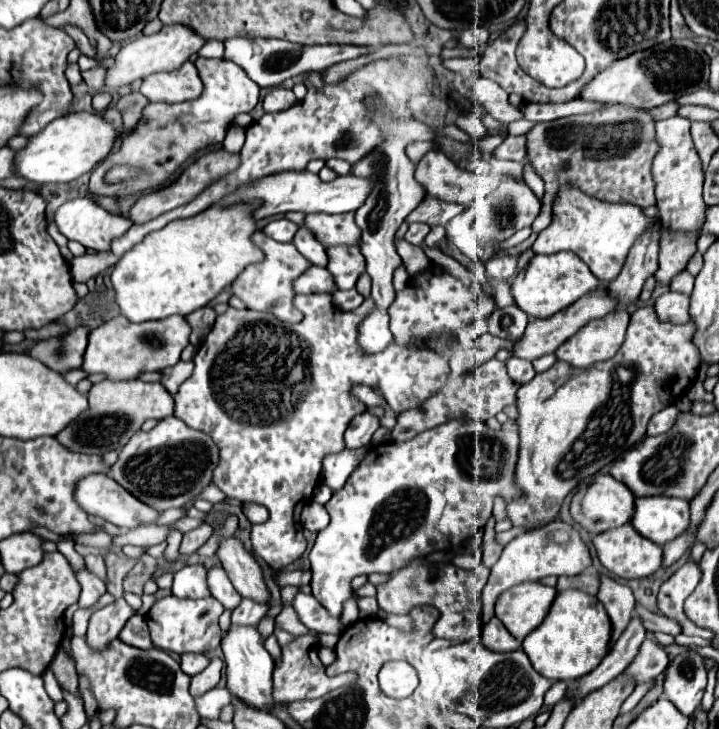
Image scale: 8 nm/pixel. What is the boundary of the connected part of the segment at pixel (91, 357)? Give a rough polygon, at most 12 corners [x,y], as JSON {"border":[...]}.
{"border":[[116,316],[90,332],[82,370],[112,382],[178,364],[184,316]]}

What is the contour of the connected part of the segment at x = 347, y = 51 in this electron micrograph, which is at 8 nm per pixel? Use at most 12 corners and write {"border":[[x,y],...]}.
{"border":[[226,40],[224,58],[260,88],[372,54],[368,46]]}

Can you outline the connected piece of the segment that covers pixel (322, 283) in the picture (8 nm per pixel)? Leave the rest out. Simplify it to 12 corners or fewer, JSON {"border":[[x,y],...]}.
{"border":[[310,266],[294,280],[296,294],[334,292],[326,268]]}

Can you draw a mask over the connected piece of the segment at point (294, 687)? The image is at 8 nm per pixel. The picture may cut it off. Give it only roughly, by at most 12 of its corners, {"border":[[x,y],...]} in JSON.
{"border":[[316,634],[282,648],[274,668],[272,712],[316,700],[354,676],[326,676]]}

